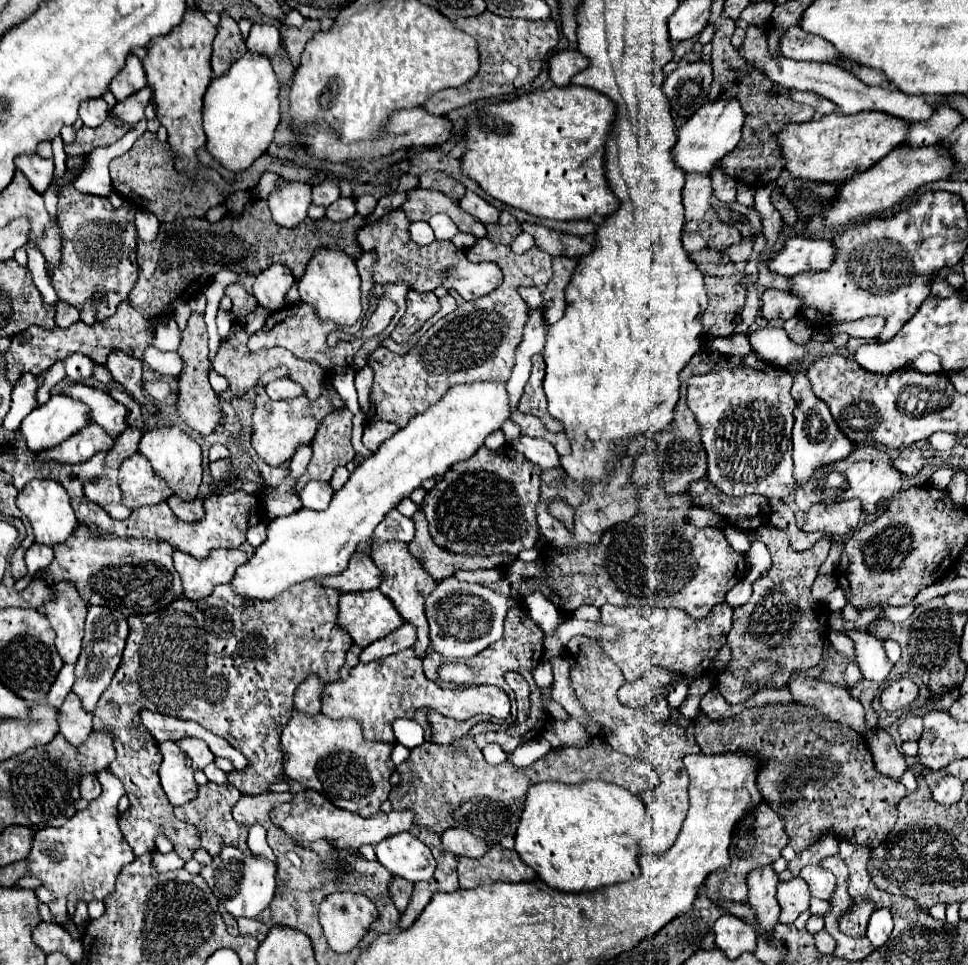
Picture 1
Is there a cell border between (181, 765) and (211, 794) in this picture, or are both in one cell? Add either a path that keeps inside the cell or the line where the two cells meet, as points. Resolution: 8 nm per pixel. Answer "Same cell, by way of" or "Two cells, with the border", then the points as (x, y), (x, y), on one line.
Two cells, with the border (174, 807), (184, 805), (185, 803), (188, 803), (189, 801), (195, 799), (195, 797), (198, 795), (198, 790), (200, 787)

